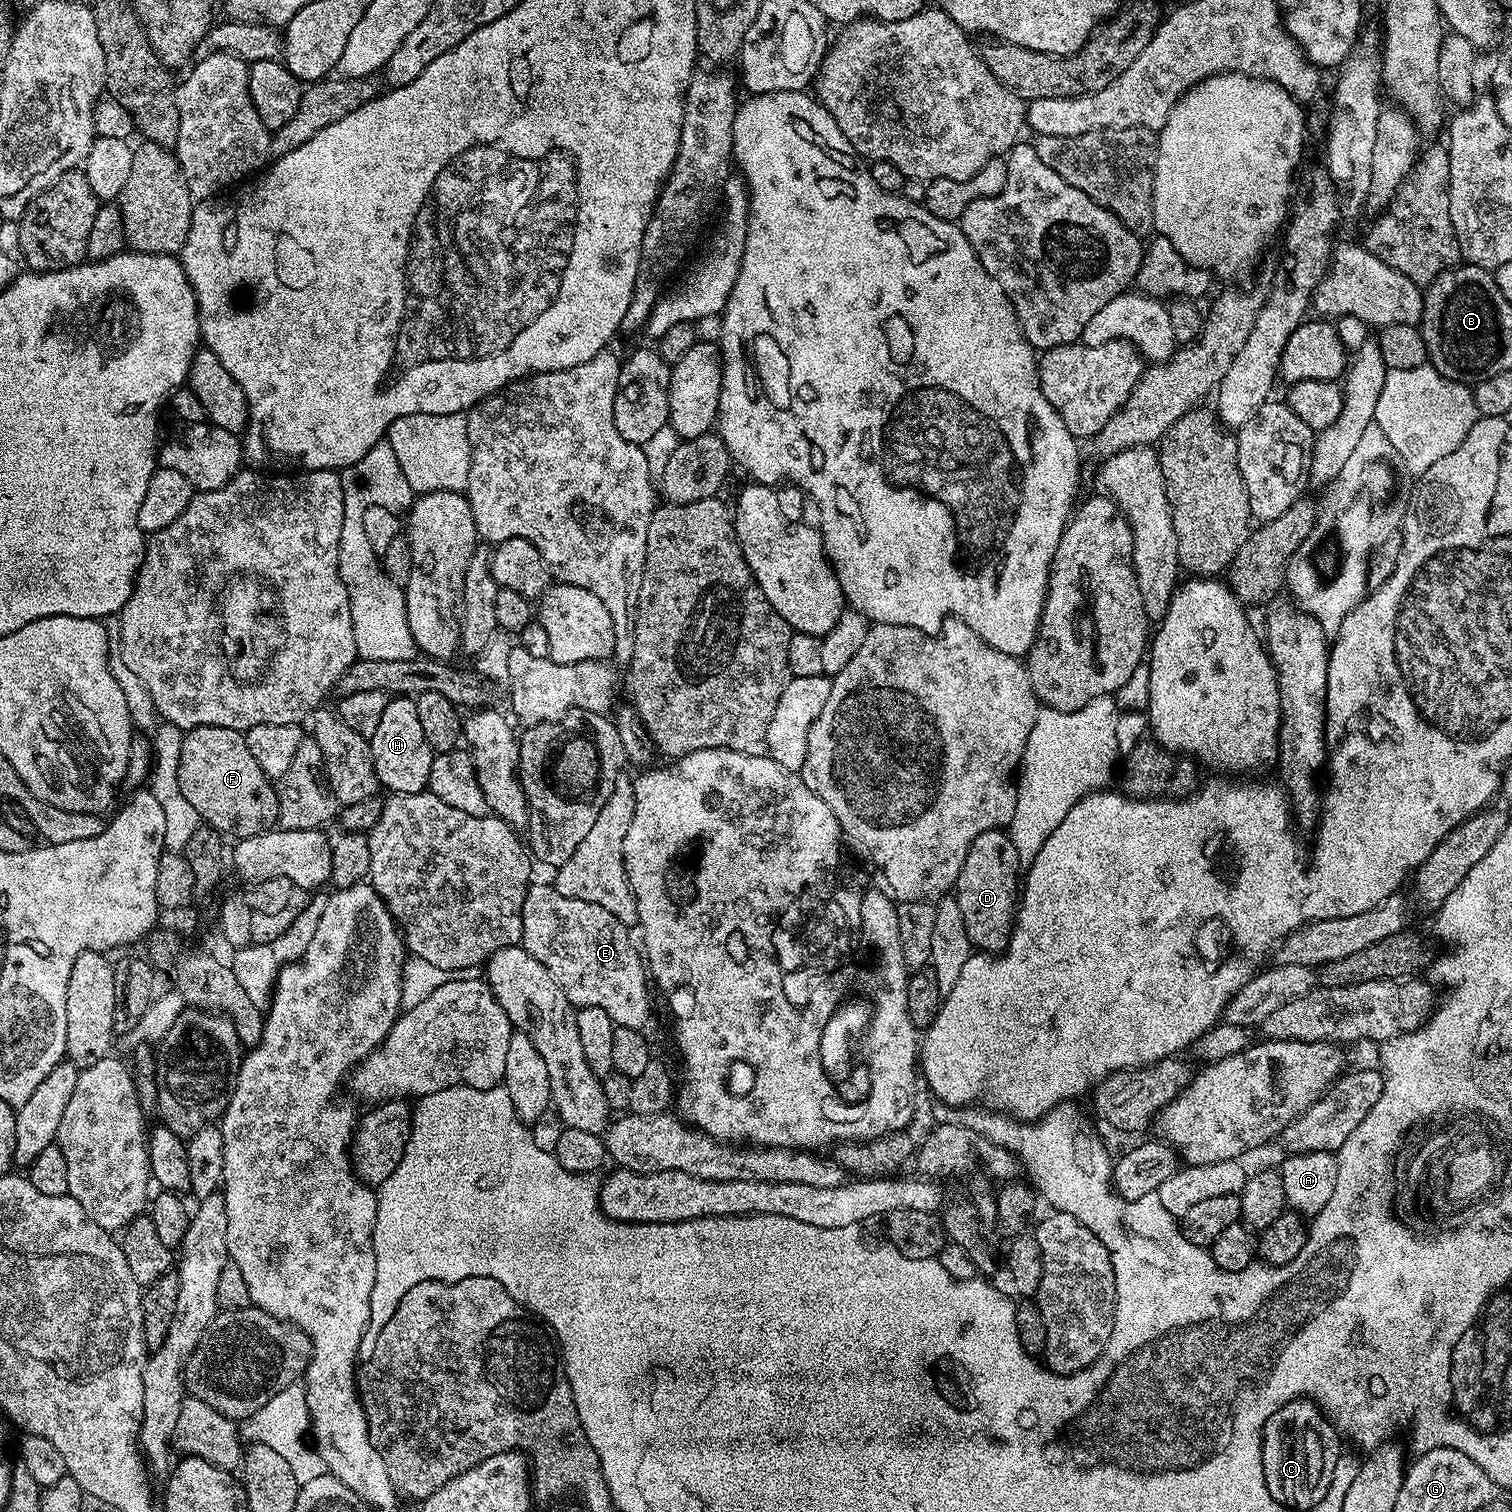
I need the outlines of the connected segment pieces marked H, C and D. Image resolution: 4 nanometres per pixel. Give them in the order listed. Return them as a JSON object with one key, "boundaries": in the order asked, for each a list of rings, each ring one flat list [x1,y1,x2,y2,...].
{"boundaries":[[[411,696,391,697,378,721,378,730,370,737,374,770,380,780,381,789,392,794,405,796,418,794,428,787,433,750,426,742,426,734,422,734,422,725,418,722,418,706]],[[1307,1398,1288,1400,1278,1410,1274,1410,1274,1414,1270,1414,1264,1427,1264,1439,1260,1441,1264,1486,1271,1499,1277,1500,1289,1509,1304,1508,1304,1510,1310,1510,1315,1504,1322,1502,1322,1498,1326,1498,1326,1490,1330,1490,1330,1478,1334,1478,1334,1466,1342,1454,1340,1444,1342,1445,1340,1433,1320,1411,1315,1400]],[[999,828,986,830,986,834,978,834,978,838,970,842,966,862,962,862,962,870,958,870,954,895,962,910,962,918,966,922,966,934,970,938,973,949,984,954,999,954,1007,948,1012,937,1012,926,1016,923,1018,889,1021,884,1022,865,1014,842,1011,841,1007,831]]]}

